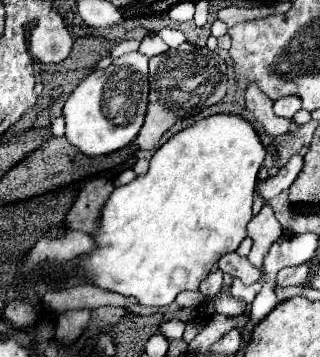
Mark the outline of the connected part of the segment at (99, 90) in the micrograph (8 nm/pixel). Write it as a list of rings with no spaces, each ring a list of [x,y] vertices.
[[[130,52],[108,68],[88,74],[64,104],[66,138],[86,156],[104,156],[130,144],[144,122],[148,102],[148,56]]]

